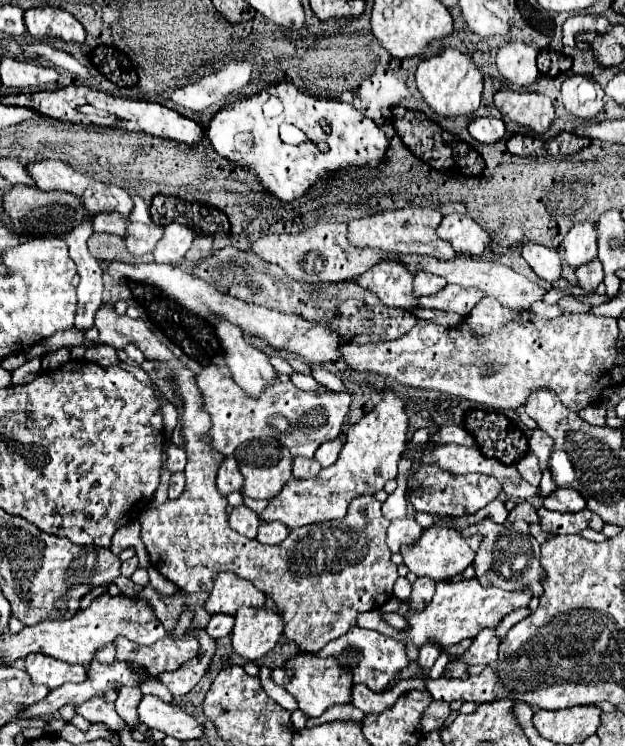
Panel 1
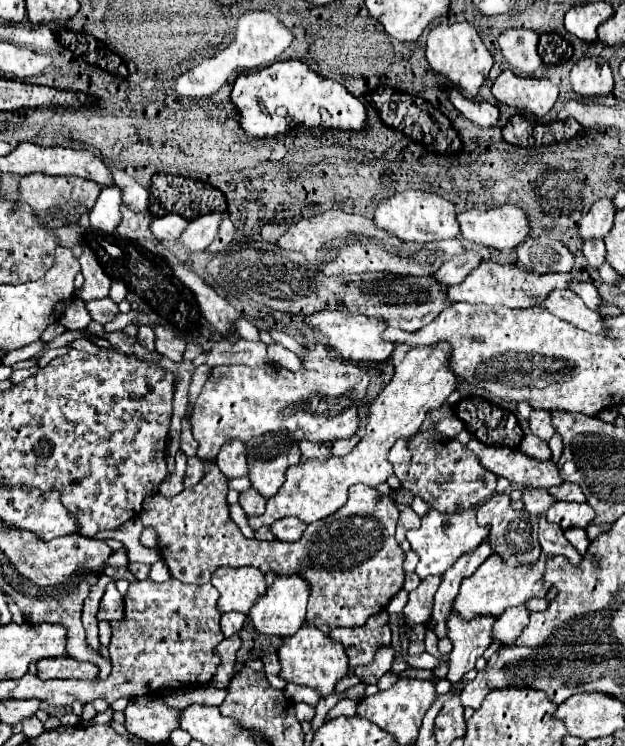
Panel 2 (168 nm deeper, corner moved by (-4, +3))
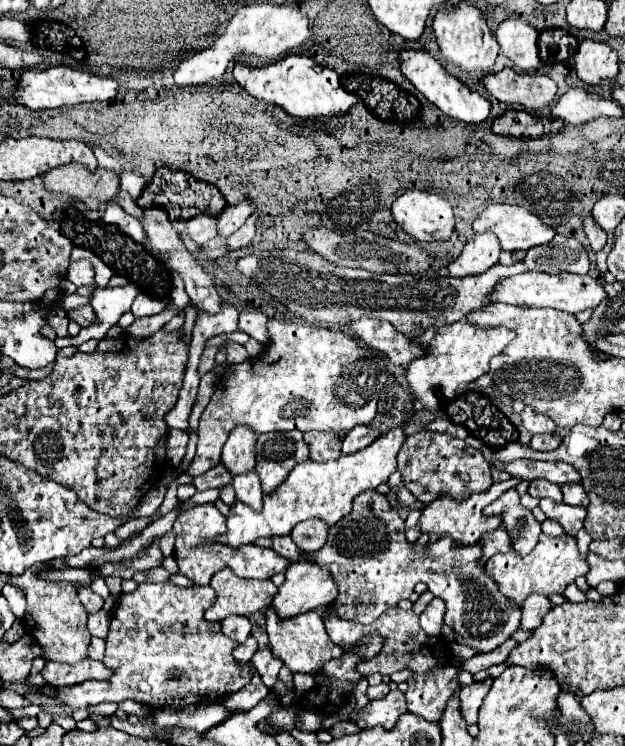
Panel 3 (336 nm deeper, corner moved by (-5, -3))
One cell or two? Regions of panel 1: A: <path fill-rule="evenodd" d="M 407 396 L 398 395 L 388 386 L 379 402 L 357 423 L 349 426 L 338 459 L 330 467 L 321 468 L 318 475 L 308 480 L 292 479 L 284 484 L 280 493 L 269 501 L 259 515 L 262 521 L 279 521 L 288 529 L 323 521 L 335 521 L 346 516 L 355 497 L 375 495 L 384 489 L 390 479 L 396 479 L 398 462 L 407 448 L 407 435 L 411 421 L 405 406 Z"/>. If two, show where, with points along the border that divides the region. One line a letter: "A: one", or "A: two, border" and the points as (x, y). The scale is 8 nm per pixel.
A: one

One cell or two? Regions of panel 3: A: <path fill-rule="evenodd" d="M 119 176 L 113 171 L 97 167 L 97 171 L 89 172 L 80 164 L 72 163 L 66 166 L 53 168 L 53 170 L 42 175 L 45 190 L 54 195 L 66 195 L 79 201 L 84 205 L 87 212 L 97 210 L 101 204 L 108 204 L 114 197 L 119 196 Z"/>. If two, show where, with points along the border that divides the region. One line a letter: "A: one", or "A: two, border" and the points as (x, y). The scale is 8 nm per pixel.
A: one

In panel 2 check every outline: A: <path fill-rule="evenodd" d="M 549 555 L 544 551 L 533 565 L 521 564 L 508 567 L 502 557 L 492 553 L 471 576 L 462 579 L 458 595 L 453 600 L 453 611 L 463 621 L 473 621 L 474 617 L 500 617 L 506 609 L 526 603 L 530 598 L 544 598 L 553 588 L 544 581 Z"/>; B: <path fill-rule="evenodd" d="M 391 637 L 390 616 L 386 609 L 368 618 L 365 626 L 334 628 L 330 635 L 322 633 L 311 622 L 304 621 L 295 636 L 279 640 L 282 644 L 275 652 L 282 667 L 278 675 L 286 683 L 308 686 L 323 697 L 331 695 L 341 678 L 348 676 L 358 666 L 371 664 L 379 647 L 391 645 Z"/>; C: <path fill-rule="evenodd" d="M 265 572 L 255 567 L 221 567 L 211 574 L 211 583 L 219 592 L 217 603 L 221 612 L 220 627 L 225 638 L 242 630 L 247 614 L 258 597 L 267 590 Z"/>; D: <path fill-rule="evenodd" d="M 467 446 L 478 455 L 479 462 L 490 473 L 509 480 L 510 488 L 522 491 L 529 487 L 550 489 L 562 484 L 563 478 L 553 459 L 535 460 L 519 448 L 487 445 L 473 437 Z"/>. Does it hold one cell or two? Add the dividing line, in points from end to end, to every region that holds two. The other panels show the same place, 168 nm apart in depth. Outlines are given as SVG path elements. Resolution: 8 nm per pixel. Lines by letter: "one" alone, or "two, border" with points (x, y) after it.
A: one
B: two, border (328, 635), (343, 647), (348, 665), (352, 670)
C: two, border (221, 613), (223, 611), (235, 610), (246, 614)
D: one

